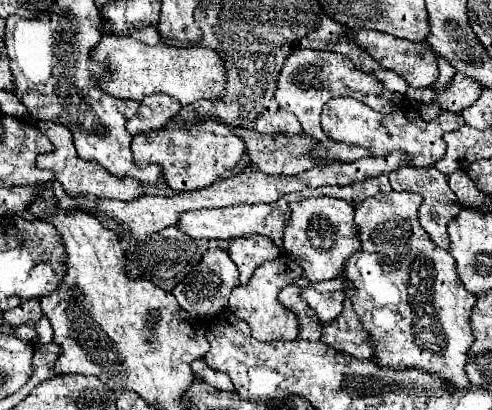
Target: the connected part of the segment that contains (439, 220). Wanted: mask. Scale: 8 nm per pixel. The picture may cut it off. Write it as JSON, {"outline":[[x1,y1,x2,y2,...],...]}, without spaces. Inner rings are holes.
{"outline":[[403,166,395,172,389,174,391,178,391,186,393,190,399,192,417,192,423,196,423,204,419,208,419,222,425,228,425,232,431,236,431,240,441,246,441,248,449,248,449,236,447,236,447,222,451,222,459,212,461,212,461,204,457,200,457,196,453,194,453,190,447,184,447,176,441,174,437,168,411,168,411,166]]}

